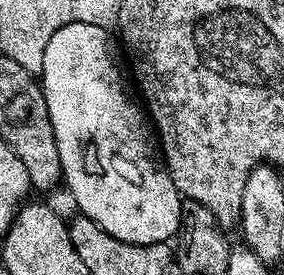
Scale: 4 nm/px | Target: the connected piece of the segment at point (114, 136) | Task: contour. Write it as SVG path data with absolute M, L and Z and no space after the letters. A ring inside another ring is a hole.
M70 23L57 33L53 33L49 45L45 45L45 61L43 62L41 86L48 105L49 121L52 122L53 127L53 137L57 141L57 152L60 153L61 169L63 171L62 182L75 196L79 211L90 217L97 225L101 225L101 229L105 229L113 237L123 239L126 243L167 241L172 238L173 233L179 230L181 196L178 191L172 188L171 176L167 174L166 166L157 152L156 136L154 134L147 135L147 127L149 131L148 116L141 110L138 102L136 102L137 104L131 103L130 97L123 95L123 75L121 72L115 71L115 51L113 48L107 47L107 35L108 32L106 30L92 23Z

